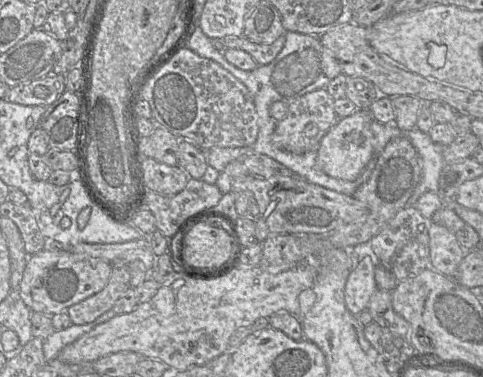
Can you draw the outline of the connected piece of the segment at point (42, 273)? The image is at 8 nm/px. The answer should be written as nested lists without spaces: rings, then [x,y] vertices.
[[[43,249],[28,257],[18,290],[32,312],[53,316],[100,292],[111,271],[111,264],[105,260],[77,258],[67,251]]]

